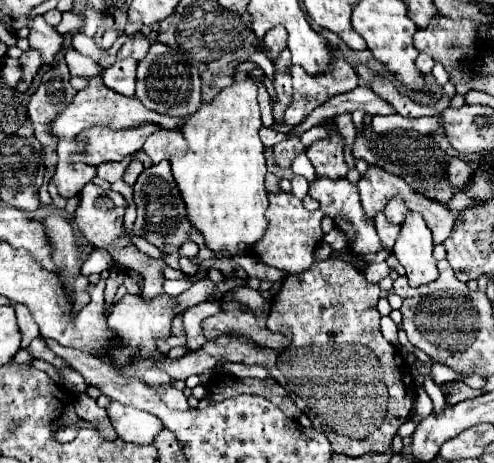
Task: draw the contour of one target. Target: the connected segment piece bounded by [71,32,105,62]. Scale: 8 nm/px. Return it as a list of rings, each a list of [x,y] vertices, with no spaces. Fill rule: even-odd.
[[[73,32],[73,34],[71,34],[71,44],[73,44],[73,48],[75,48],[77,52],[81,52],[83,56],[93,58],[95,62],[99,62],[101,56],[103,56],[103,52],[105,52],[105,50],[97,44],[95,38],[91,38],[91,36],[83,34],[83,32]]]

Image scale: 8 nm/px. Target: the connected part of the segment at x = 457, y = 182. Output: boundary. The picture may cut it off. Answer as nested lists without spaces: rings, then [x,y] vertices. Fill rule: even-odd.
[[[449,158],[447,162],[447,178],[453,188],[461,188],[473,176],[473,166],[461,158]]]

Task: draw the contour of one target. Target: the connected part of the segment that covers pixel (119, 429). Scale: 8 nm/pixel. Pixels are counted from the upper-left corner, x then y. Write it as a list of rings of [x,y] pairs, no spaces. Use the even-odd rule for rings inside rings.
[[[111,400],[111,404],[105,410],[107,416],[111,418],[117,436],[129,444],[137,444],[137,446],[151,444],[157,432],[163,428],[163,422],[157,416],[133,406],[119,404],[115,400]]]

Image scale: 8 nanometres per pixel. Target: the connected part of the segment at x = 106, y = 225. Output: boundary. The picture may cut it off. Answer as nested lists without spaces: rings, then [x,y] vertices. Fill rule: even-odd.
[[[87,184],[81,190],[75,224],[89,244],[111,250],[111,242],[127,234],[123,230],[123,212],[123,196],[119,192]]]

